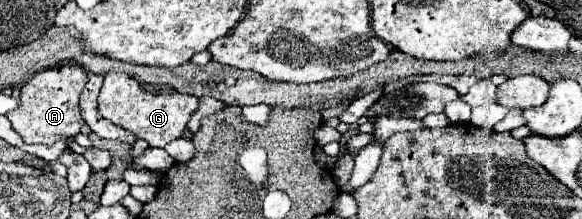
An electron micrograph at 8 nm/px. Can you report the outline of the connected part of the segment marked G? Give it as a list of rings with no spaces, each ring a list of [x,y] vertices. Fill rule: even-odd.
[[[111,73],[111,75],[105,75],[105,81],[99,93],[99,115],[131,131],[139,139],[145,139],[151,147],[165,147],[169,141],[181,137],[191,113],[197,109],[197,103],[199,99],[195,95],[147,93],[139,87],[139,83],[133,77],[125,73]]]

